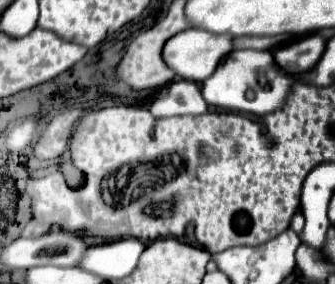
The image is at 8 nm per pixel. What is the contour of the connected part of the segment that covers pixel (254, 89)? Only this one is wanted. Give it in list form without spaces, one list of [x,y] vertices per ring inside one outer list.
[[[237,49],[219,63],[215,73],[207,81],[203,81],[203,97],[213,107],[237,113],[265,115],[281,107],[293,83],[295,83],[293,75],[287,75],[285,71],[275,67],[273,55],[269,51]]]

